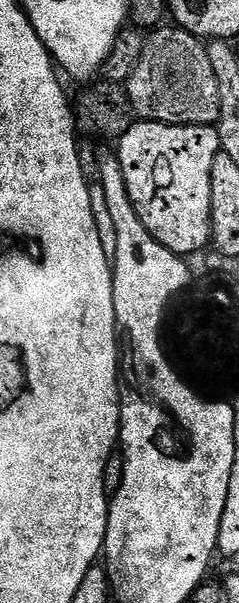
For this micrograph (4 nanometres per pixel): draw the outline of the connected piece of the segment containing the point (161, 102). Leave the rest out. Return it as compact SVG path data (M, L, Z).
M164 29L145 41L142 60L126 83L133 115L167 126L215 126L220 120L218 76L214 76L207 45L189 30Z

